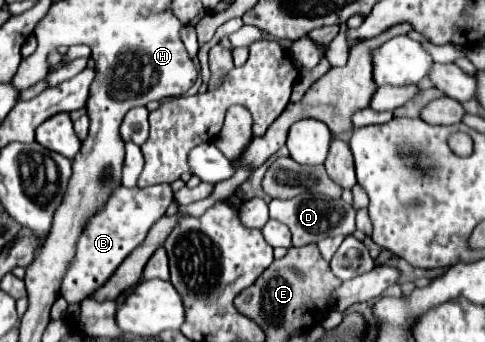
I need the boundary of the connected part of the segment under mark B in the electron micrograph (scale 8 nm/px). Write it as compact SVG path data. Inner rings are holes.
M166 183L150 185L144 189L118 187L112 193L106 207L88 221L76 245L76 257L70 269L66 271L66 277L62 279L60 295L68 303L80 303L88 299L98 287L102 287L108 281L108 277L118 269L118 265L144 241L150 227L166 213L172 199L174 199L172 189Z

